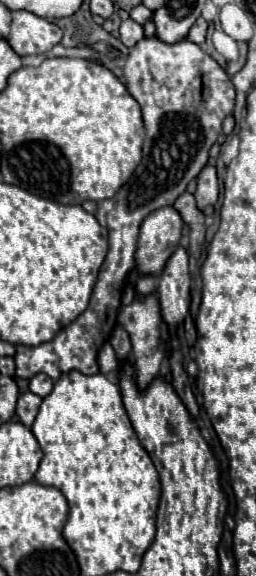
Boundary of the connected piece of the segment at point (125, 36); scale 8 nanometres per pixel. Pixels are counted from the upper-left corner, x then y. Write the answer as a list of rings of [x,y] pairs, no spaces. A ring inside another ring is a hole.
[[[134,19],[122,21],[122,25],[120,25],[120,41],[126,47],[134,47],[142,37],[144,37],[144,27],[140,23],[136,23]]]

